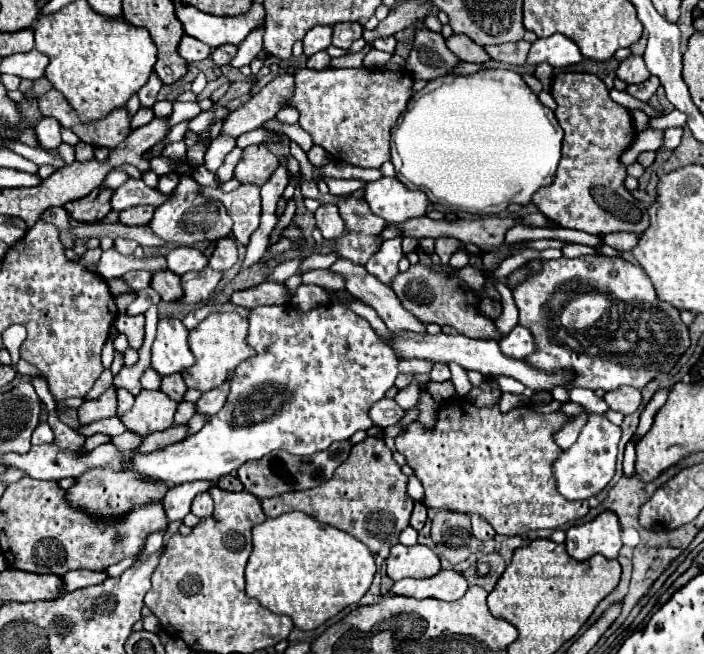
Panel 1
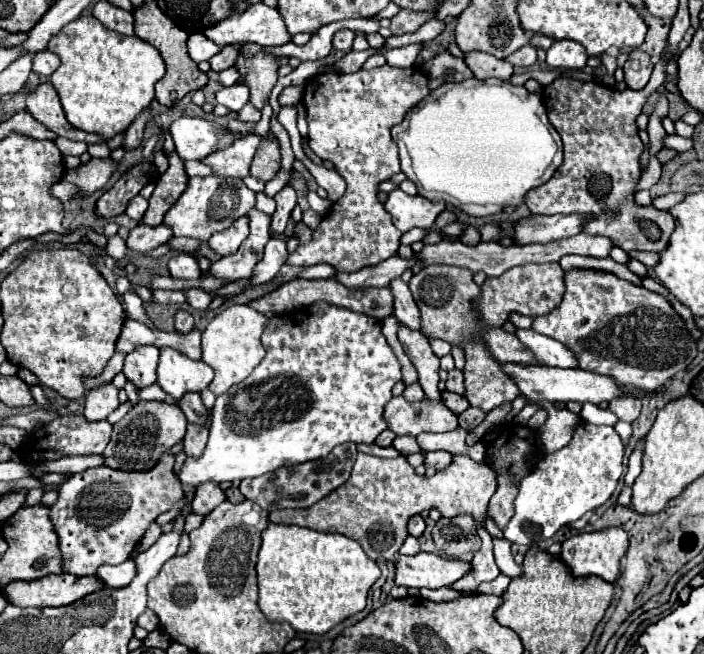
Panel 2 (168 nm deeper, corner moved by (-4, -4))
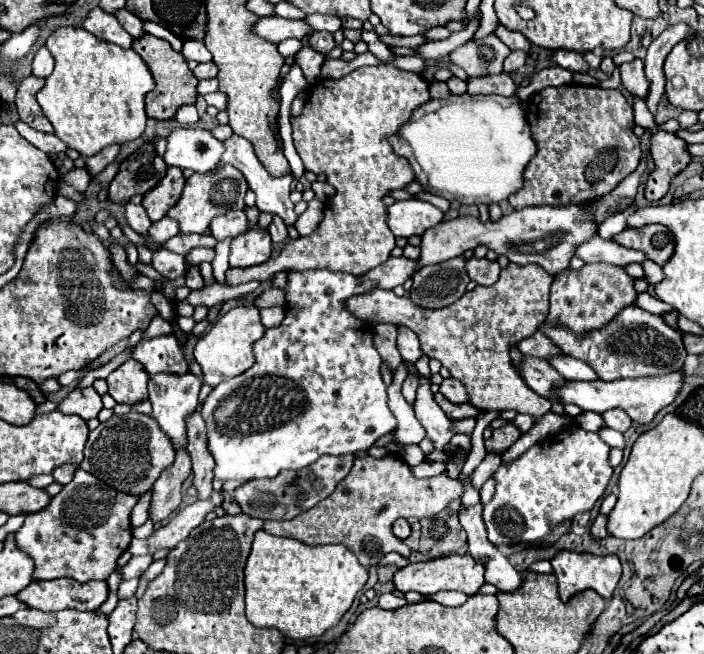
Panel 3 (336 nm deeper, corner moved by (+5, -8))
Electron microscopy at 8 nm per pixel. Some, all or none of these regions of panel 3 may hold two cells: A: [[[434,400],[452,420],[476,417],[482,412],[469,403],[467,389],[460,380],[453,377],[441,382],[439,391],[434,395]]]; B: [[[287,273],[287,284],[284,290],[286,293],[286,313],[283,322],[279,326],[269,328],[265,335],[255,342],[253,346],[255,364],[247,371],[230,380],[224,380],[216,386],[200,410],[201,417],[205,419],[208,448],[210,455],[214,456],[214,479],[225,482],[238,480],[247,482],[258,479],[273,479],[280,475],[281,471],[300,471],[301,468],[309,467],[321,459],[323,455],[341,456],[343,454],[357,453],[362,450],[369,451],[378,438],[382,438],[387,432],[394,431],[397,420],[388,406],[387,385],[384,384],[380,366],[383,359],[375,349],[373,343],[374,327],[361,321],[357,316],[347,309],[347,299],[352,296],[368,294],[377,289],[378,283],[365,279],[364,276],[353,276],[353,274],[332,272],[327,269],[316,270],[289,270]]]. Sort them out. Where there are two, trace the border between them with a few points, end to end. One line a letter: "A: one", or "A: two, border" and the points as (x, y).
A: two, border (438, 392), (453, 403), (468, 403)
B: one

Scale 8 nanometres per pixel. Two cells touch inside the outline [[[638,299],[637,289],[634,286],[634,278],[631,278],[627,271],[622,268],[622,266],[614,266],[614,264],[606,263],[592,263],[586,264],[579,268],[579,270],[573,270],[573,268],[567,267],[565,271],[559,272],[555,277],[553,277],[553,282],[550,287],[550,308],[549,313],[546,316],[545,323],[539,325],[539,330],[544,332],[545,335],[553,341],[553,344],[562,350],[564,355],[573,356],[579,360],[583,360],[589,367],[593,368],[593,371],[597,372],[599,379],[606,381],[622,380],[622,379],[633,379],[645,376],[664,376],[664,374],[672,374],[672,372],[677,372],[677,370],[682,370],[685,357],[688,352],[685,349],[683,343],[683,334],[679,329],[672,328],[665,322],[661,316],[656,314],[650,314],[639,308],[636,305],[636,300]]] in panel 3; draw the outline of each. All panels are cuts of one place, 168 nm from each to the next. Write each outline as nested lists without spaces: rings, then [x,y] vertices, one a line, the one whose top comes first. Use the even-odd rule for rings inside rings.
[[[592,263],[573,270],[567,267],[553,277],[550,287],[550,308],[545,323],[571,330],[575,336],[584,336],[593,330],[601,330],[614,316],[627,306],[636,305],[638,299],[634,278],[622,266]]]
[[[637,305],[627,306],[604,328],[593,330],[584,336],[575,336],[567,328],[546,323],[539,325],[538,329],[544,332],[564,355],[583,360],[597,372],[599,379],[606,381],[672,374],[682,370],[688,354],[679,329],[672,328],[661,316],[650,314]]]

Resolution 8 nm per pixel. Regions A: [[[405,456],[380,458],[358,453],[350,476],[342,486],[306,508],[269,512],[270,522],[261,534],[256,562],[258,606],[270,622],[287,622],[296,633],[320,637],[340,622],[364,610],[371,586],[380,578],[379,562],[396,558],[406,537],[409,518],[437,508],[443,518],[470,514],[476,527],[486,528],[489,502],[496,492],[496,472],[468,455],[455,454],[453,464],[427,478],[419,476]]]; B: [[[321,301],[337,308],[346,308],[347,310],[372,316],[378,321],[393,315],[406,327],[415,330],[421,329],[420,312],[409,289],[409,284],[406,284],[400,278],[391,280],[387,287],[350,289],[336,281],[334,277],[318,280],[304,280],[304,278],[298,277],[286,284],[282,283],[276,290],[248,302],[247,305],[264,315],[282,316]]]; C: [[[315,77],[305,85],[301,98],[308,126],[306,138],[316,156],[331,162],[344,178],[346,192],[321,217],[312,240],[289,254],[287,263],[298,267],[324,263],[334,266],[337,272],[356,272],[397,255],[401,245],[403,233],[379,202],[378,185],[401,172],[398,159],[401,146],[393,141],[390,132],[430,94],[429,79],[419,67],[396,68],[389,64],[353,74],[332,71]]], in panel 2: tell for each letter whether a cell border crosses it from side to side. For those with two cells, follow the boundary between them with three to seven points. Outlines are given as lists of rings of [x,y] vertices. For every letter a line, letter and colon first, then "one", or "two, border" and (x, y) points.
A: two, border (270, 522), (295, 523), (320, 531), (342, 533), (351, 537), (378, 562)
B: two, border (387, 287), (392, 294), (393, 314)
C: one

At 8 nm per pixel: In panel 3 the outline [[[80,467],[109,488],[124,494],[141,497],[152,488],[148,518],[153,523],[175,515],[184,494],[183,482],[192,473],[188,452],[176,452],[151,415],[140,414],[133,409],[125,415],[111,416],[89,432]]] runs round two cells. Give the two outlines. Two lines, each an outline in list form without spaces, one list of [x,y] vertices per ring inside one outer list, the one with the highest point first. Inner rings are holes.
[[[131,409],[128,414],[111,416],[89,432],[80,467],[109,488],[141,497],[153,489],[161,472],[173,465],[175,456],[176,450],[156,420]]]
[[[181,450],[176,452],[175,460],[173,465],[166,468],[164,472],[161,472],[155,484],[153,484],[153,489],[151,492],[151,505],[149,506],[148,515],[151,522],[161,522],[165,520],[168,516],[174,516],[176,511],[178,511],[182,502],[182,486],[185,479],[192,473],[192,463],[191,458],[188,456],[186,450]]]

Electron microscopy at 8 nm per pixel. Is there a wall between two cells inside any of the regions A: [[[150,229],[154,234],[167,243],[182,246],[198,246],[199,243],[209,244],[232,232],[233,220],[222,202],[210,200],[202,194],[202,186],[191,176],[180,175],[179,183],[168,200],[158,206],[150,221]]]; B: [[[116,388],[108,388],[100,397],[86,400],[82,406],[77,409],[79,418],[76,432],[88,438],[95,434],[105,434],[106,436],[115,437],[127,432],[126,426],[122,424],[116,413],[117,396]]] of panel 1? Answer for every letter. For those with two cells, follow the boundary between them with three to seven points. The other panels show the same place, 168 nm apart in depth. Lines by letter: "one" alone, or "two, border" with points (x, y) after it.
A: one
B: two, border (115, 416), (111, 415), (92, 423), (80, 425)

